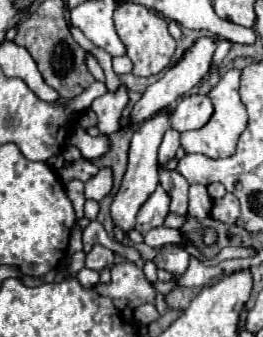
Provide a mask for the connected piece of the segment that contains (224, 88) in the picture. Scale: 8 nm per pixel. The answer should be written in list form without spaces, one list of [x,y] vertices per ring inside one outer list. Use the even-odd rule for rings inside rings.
[[[227,70],[225,76],[219,80],[219,84],[209,92],[211,100],[215,102],[215,114],[203,128],[181,134],[181,146],[186,153],[199,153],[211,158],[227,158],[235,154],[237,140],[247,126],[247,112],[239,98],[239,80],[241,70]]]

